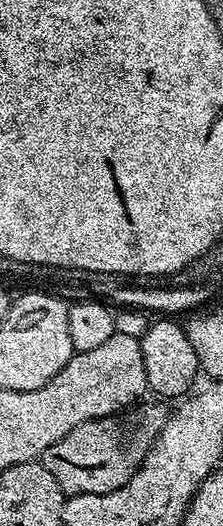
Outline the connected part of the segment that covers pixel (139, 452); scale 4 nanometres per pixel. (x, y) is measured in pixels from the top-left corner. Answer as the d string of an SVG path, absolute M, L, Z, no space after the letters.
M139 407L127 413L109 415L105 420L86 421L70 429L62 441L54 441L54 445L44 451L44 467L50 469L54 481L58 481L65 496L110 493L114 489L122 489L122 485L134 477L169 417L169 412L160 407Z

